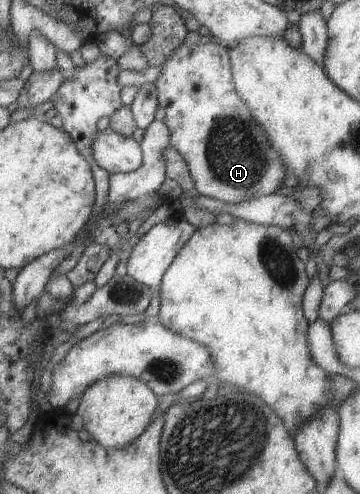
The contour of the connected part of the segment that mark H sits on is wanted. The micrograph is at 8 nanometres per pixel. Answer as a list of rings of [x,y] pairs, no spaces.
[[[216,41],[209,43],[179,43],[160,64],[160,72],[153,84],[156,86],[158,105],[163,108],[163,122],[168,128],[168,144],[185,161],[197,195],[211,197],[224,203],[237,204],[243,201],[270,195],[288,183],[286,166],[271,148],[263,128],[253,122],[250,110],[239,98],[233,86],[230,71],[229,45]]]

